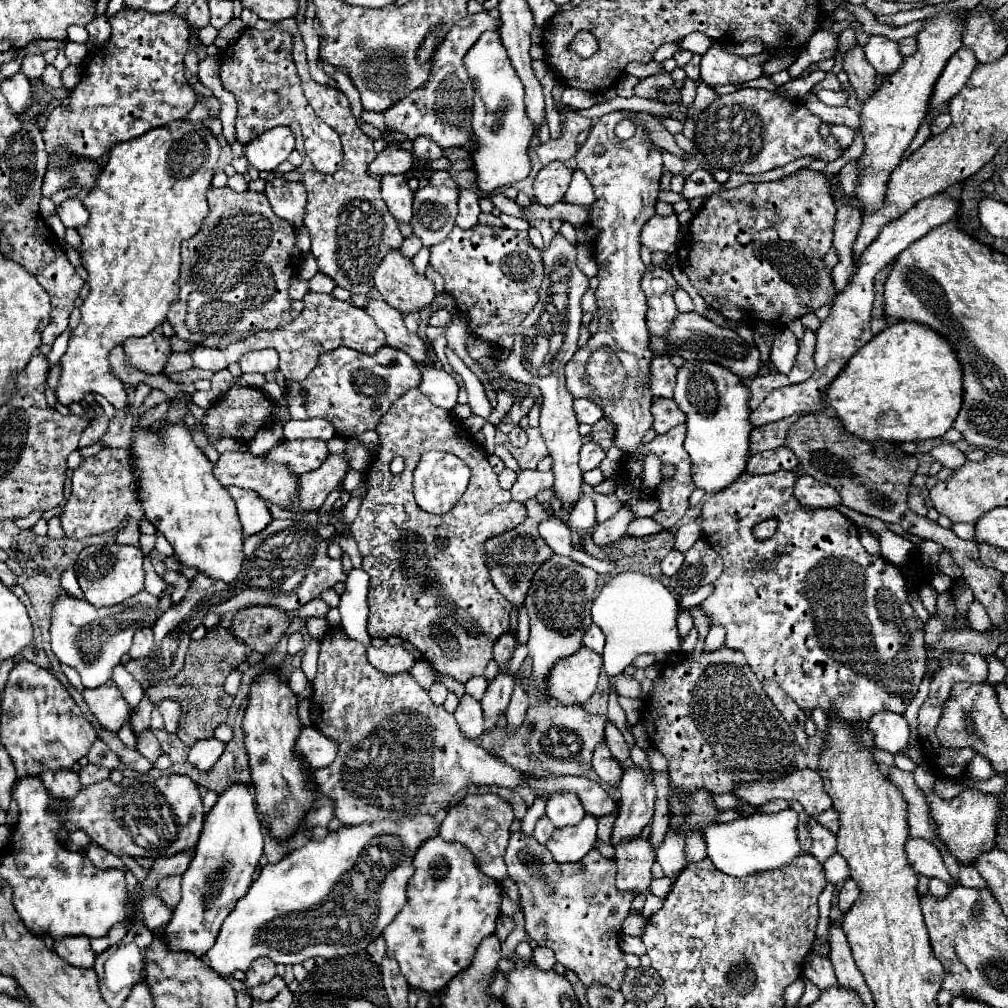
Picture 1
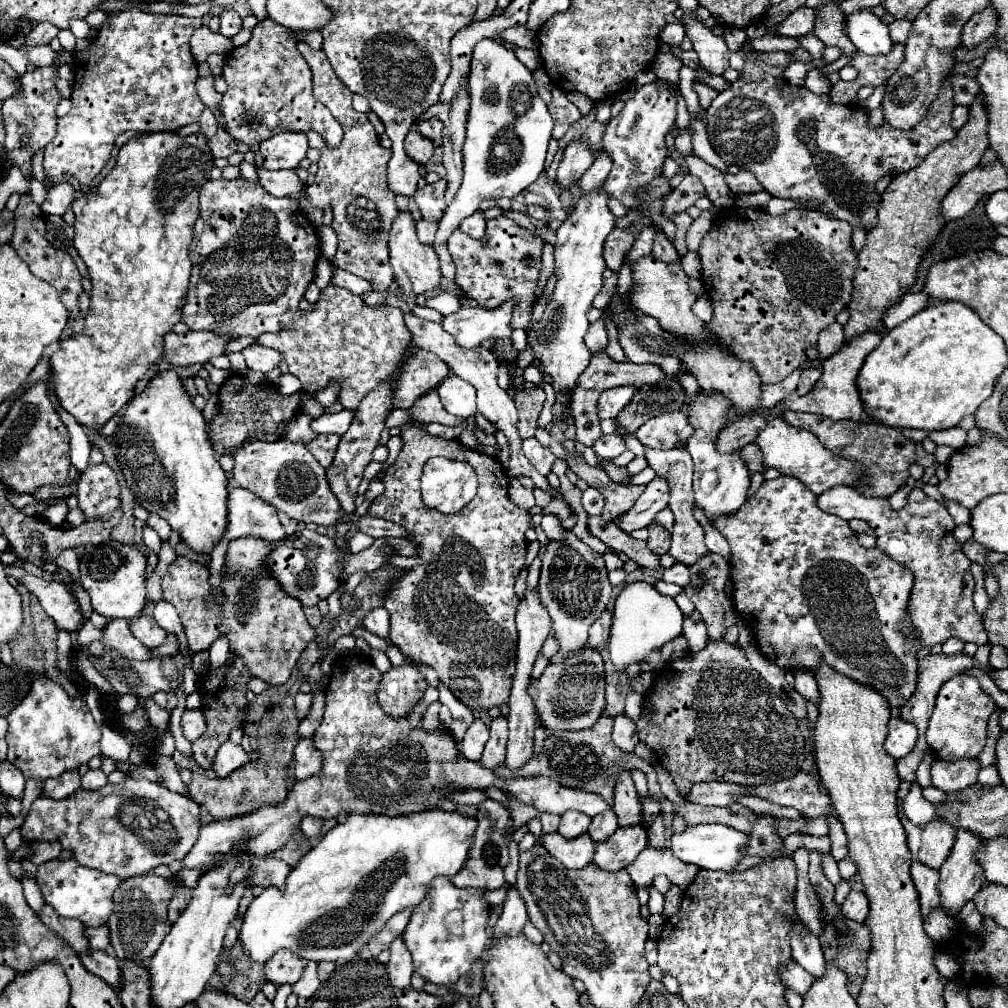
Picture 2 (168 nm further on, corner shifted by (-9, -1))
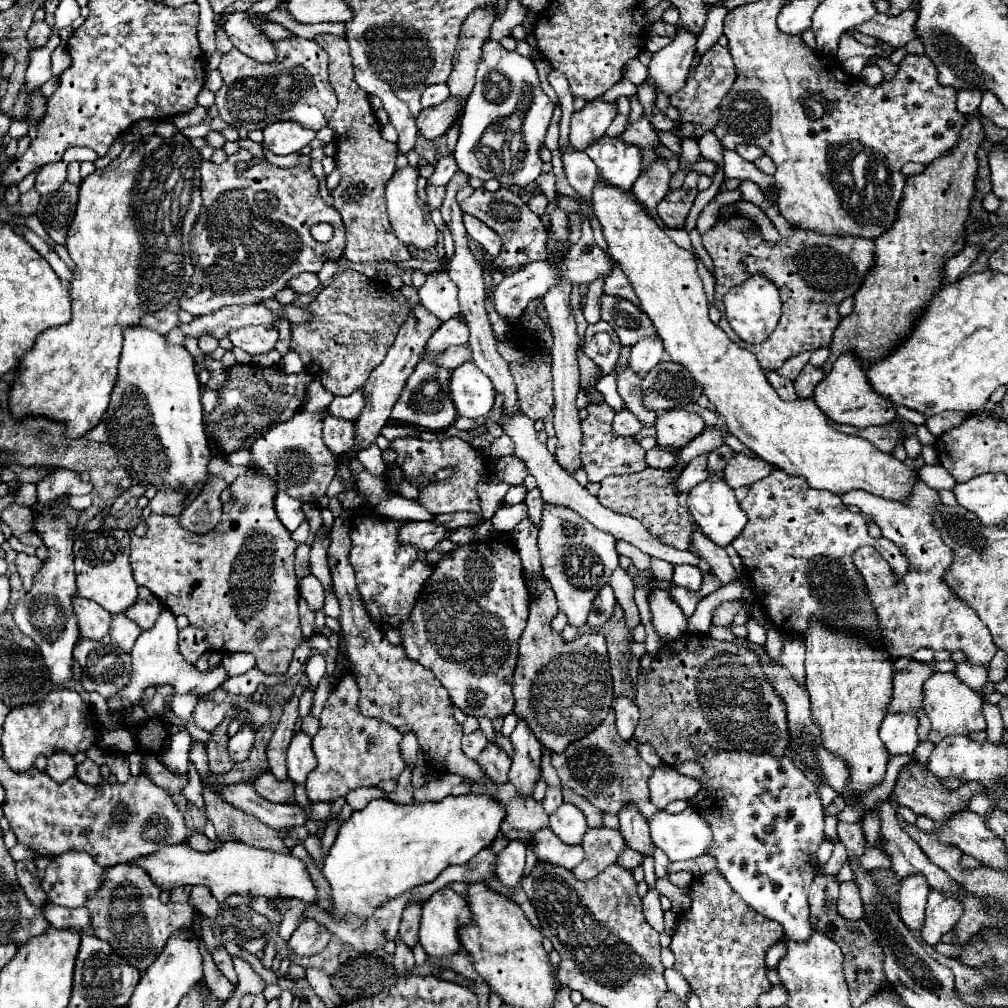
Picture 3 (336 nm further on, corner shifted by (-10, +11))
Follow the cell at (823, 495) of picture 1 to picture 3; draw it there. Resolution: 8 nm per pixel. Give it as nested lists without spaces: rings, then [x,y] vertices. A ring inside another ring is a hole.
[[[918,477],[914,489],[910,491],[910,497],[906,497],[906,503],[888,501],[872,493],[862,493],[862,489],[854,489],[854,493],[840,493],[838,497],[844,505],[860,507],[860,511],[882,529],[882,537],[894,541],[910,561],[908,575],[902,581],[896,581],[886,560],[873,547],[860,547],[852,555],[872,593],[872,603],[878,611],[890,655],[912,655],[920,647],[930,647],[934,651],[948,649],[950,653],[962,649],[968,661],[976,665],[988,665],[996,653],[990,631],[986,629],[986,625],[982,625],[978,613],[974,613],[974,609],[970,609],[960,597],[956,597],[956,593],[946,587],[944,581],[946,571],[954,561],[954,551],[942,541],[942,535],[938,533],[938,529],[934,529],[932,523],[942,505],[940,493],[930,489]]]

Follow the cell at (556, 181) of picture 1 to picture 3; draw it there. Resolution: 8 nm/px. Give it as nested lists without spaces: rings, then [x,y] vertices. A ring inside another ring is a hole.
[[[600,99],[588,101],[588,105],[582,111],[576,111],[572,115],[570,149],[584,151],[586,145],[600,141],[600,137],[606,135],[606,129],[612,123],[614,115],[616,115],[614,103],[604,103]]]

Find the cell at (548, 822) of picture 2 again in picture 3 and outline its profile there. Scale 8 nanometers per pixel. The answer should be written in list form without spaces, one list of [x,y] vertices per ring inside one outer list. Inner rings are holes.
[[[548,787],[546,797],[544,797],[544,801],[542,801],[546,813],[548,813],[548,815],[554,813],[562,803],[564,803],[564,801],[562,801],[562,791],[560,791],[560,789],[554,789],[554,787]]]

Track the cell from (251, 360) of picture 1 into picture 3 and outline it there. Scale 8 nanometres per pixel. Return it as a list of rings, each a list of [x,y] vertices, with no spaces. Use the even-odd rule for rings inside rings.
[[[242,327],[230,331],[230,341],[234,347],[244,349],[250,355],[260,355],[268,353],[276,347],[278,341],[278,329],[266,329],[266,327]]]

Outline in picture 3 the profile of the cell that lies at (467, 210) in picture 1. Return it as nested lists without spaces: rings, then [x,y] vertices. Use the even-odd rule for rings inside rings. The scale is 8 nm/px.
[[[464,215],[464,225],[466,225],[466,231],[472,239],[476,239],[492,257],[496,257],[502,249],[502,239],[488,227],[484,225],[482,221],[478,221],[474,215]]]

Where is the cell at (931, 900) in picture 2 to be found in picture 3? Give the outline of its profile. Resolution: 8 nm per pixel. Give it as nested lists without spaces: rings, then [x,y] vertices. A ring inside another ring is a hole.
[[[910,875],[900,881],[898,891],[898,913],[900,919],[910,927],[910,931],[918,933],[922,929],[922,921],[926,917],[926,897],[930,893],[930,887],[926,885],[926,877],[922,875]]]

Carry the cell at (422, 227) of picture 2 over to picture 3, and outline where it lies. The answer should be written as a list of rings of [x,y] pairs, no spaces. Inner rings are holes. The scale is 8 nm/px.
[[[428,187],[426,193],[428,193],[428,201],[426,201],[428,209],[430,211],[438,209],[442,205],[442,201],[444,201],[444,187]]]

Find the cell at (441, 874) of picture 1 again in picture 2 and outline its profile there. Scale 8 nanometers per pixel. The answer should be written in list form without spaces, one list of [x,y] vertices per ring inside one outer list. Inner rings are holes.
[[[447,877],[433,879],[429,893],[421,901],[421,905],[415,907],[413,917],[409,925],[405,927],[403,939],[407,949],[413,955],[413,965],[415,971],[431,983],[439,985],[449,985],[455,983],[461,975],[465,975],[471,965],[481,957],[485,947],[489,945],[489,931],[487,931],[487,921],[489,921],[489,903],[483,899],[483,889],[457,889]]]

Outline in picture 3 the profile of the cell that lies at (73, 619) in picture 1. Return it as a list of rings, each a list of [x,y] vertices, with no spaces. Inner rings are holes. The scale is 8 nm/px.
[[[164,609],[158,617],[158,633],[140,633],[138,641],[134,643],[131,651],[132,672],[130,681],[119,696],[121,698],[129,698],[132,705],[138,705],[142,698],[144,687],[150,685],[160,685],[160,683],[168,683],[172,685],[174,693],[188,693],[188,691],[196,691],[198,695],[202,693],[210,693],[214,691],[218,685],[222,685],[228,675],[222,667],[216,669],[208,669],[208,671],[198,671],[194,665],[186,663],[184,657],[178,653],[178,629],[176,629],[176,617]]]

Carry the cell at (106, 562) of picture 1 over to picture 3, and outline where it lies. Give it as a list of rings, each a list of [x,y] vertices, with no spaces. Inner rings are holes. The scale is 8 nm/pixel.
[[[100,527],[82,537],[76,555],[76,585],[80,597],[96,601],[108,613],[124,613],[138,601],[138,585],[130,567],[130,535],[124,529]]]

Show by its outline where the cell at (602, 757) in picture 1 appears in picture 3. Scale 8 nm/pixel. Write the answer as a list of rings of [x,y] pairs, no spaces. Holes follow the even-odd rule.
[[[626,803],[618,811],[618,819],[620,819],[620,833],[622,833],[624,841],[628,843],[628,847],[642,855],[652,855],[654,845],[650,839],[646,817],[642,817],[642,813],[636,809],[636,805]]]

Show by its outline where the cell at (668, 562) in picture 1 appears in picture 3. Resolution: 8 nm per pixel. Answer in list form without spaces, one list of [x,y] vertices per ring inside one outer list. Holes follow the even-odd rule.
[[[674,565],[672,581],[684,589],[698,591],[702,585],[702,571],[694,565]]]

